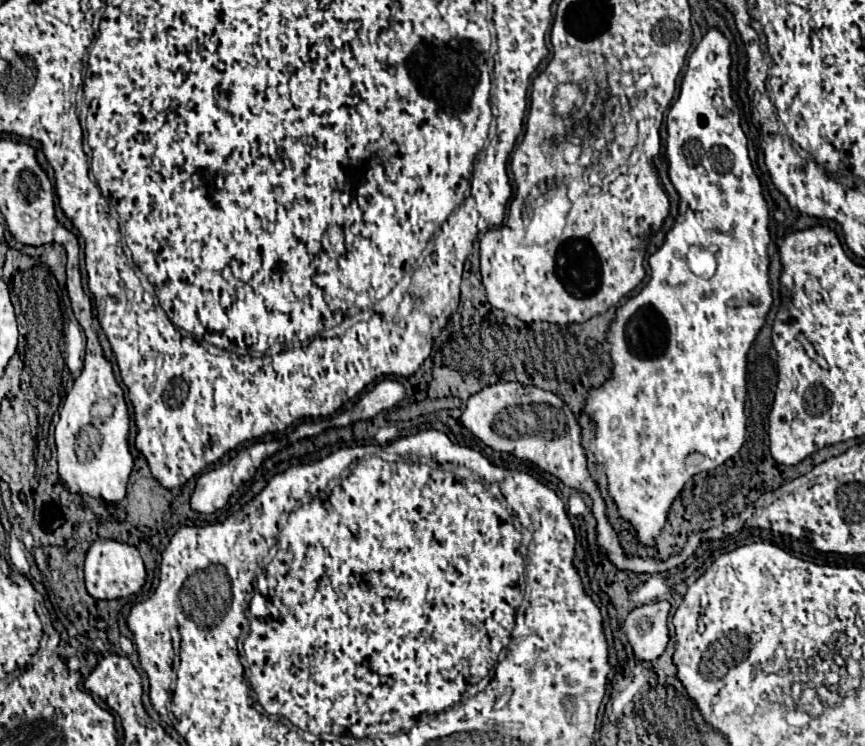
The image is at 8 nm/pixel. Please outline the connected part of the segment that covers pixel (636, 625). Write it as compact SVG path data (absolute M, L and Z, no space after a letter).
M660 600L634 608L624 626L628 642L640 660L656 660L668 646L668 612L670 602Z

